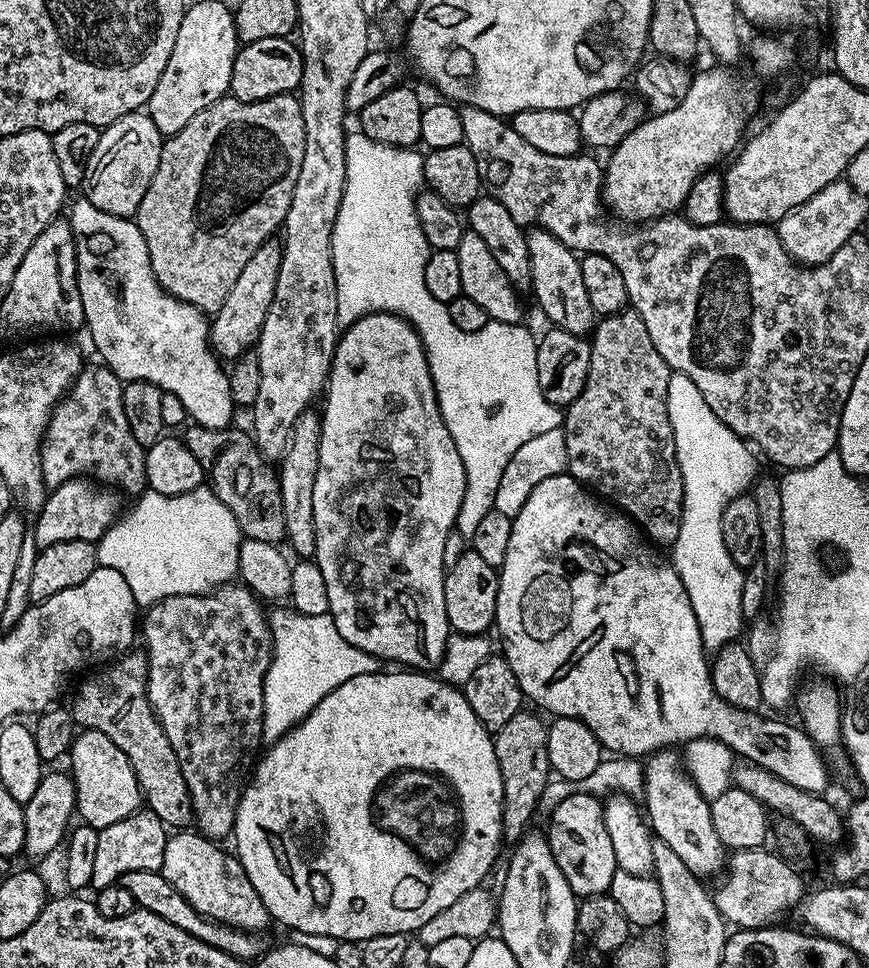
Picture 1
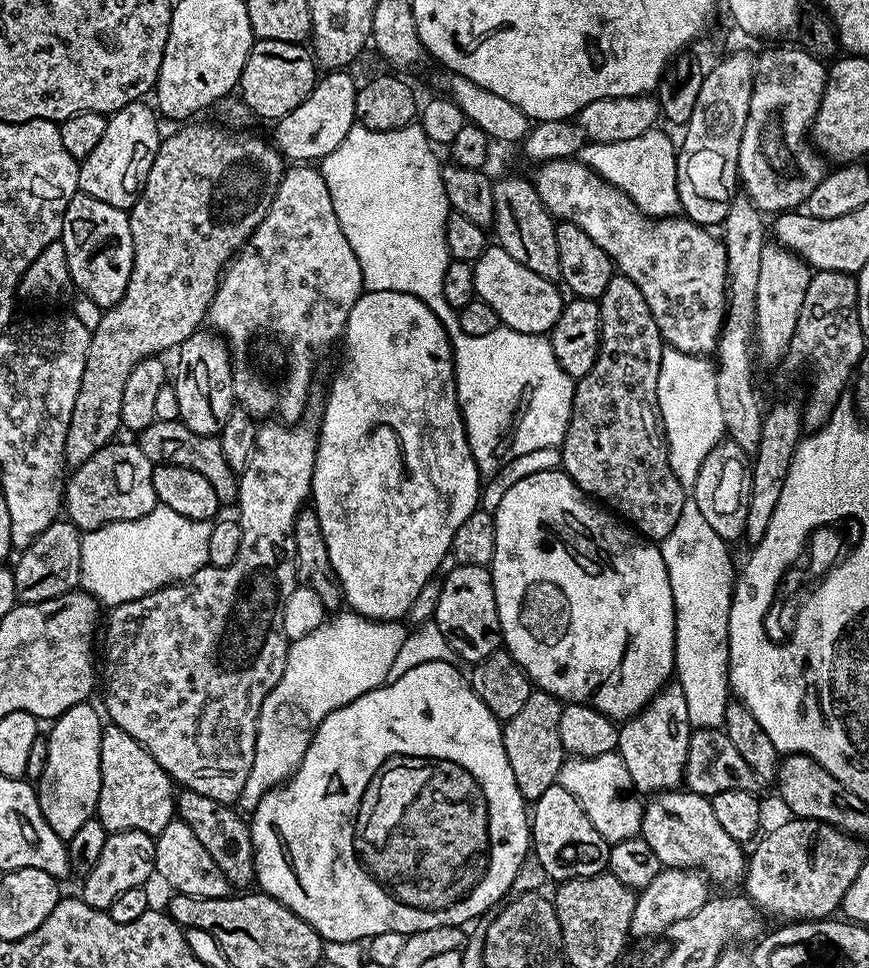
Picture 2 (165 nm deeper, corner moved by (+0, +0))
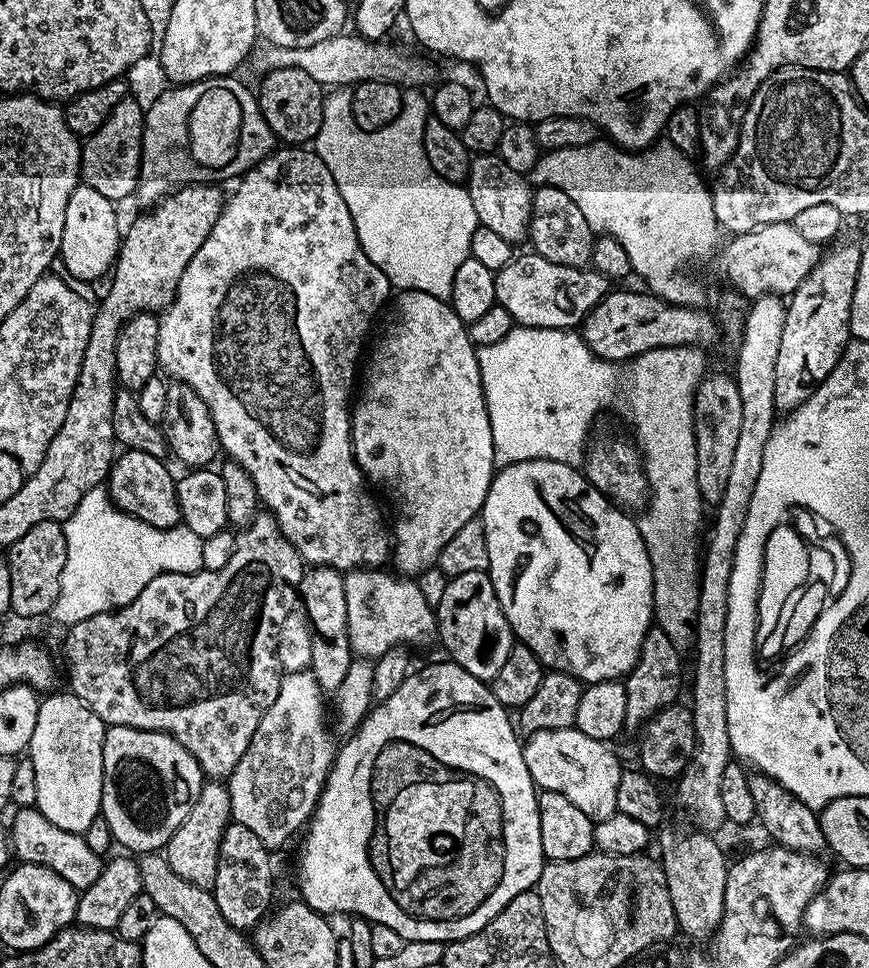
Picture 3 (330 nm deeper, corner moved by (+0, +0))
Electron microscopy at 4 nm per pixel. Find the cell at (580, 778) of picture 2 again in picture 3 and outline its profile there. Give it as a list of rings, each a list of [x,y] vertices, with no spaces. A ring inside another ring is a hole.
[[[573,726],[538,730],[523,741],[522,747],[526,770],[530,770],[537,789],[566,794],[566,798],[594,822],[610,818],[616,812],[622,765],[605,741],[586,738],[586,734]]]

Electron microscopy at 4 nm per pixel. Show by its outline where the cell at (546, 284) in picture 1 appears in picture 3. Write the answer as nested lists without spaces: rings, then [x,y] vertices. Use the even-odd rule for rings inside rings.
[[[478,154],[472,159],[466,187],[480,225],[490,228],[513,244],[527,239],[532,218],[533,187],[527,177],[509,167],[500,154]]]

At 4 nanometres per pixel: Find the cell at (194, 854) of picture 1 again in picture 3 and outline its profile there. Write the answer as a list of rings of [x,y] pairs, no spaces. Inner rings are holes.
[[[205,783],[202,794],[198,794],[198,802],[194,802],[194,810],[186,814],[186,822],[174,830],[170,842],[166,845],[166,862],[170,870],[182,874],[186,882],[194,882],[194,886],[211,889],[214,878],[218,874],[218,858],[220,857],[220,840],[228,825],[233,823],[232,803],[227,783]]]

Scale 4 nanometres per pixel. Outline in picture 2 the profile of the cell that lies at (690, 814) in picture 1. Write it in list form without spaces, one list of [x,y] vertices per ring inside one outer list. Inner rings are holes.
[[[669,682],[661,688],[656,697],[644,709],[630,720],[619,725],[618,755],[626,762],[626,770],[630,770],[632,787],[640,794],[655,794],[665,790],[676,790],[684,784],[686,770],[686,754],[690,754],[690,738],[694,731],[690,722],[690,714],[686,710],[686,694],[682,694],[682,686]]]

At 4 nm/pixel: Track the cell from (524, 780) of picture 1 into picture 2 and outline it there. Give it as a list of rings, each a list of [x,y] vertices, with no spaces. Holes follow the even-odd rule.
[[[533,690],[526,706],[514,714],[502,728],[504,733],[504,749],[510,762],[510,770],[514,770],[514,778],[518,782],[518,790],[525,801],[534,802],[550,790],[560,779],[560,767],[564,764],[566,753],[562,746],[562,738],[558,738],[558,722],[562,704],[549,692]]]

